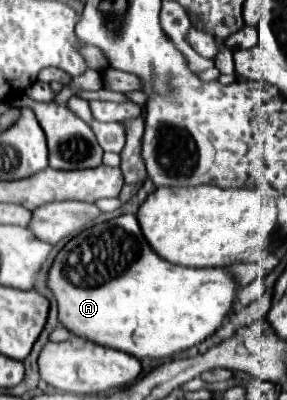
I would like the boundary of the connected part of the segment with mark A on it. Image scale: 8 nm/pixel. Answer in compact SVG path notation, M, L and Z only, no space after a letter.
M122 214L118 218L112 218L108 222L102 222L94 228L88 228L84 234L72 238L60 252L58 256L54 258L50 270L48 270L48 278L46 278L46 286L50 288L50 292L54 294L56 302L58 302L58 322L60 326L64 326L70 334L74 336L82 336L94 344L100 344L100 346L106 346L106 348L118 348L134 358L152 358L152 360L162 360L162 358L168 358L168 356L174 356L182 350L188 350L190 346L202 342L204 338L208 338L210 334L214 334L214 330L218 330L218 326L224 322L224 318L232 312L232 300L238 292L238 286L236 282L232 280L232 276L224 270L224 268L186 268L186 266L176 266L176 264L170 264L170 262L164 262L150 246L148 242L144 240L142 232L140 232L140 226L138 226L138 220L134 214Z

